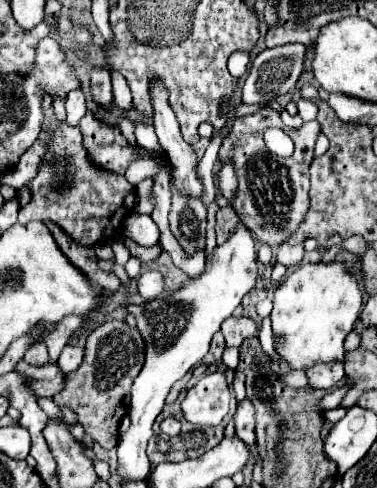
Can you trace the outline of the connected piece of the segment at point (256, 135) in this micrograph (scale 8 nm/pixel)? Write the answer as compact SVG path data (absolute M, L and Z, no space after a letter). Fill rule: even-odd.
M266 107L264 113L238 119L220 147L218 161L224 163L224 159L232 159L232 165L236 167L238 191L232 207L236 209L244 227L248 227L248 231L254 233L260 243L272 249L288 241L308 213L308 167L314 159L314 145L320 133L318 121L304 123L300 129L290 129L282 123L278 111ZM268 127L280 127L290 135L296 147L290 157L278 157L266 149L262 135Z

